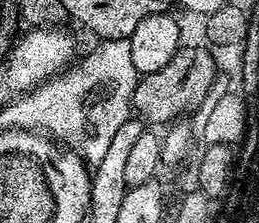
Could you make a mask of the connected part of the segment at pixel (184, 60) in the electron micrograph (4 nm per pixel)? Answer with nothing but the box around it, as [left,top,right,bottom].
[132,44,216,124]

